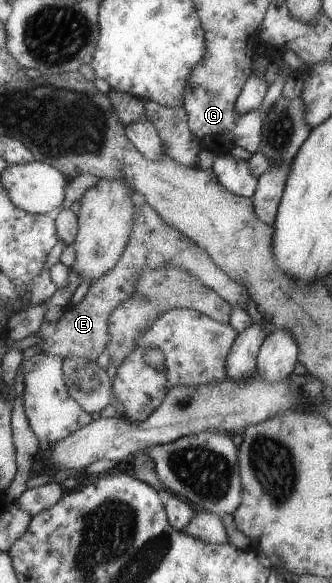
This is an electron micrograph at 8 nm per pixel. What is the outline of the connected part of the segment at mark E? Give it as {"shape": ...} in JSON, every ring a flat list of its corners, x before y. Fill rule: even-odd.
{"shape":[[144,203,140,206,135,206,133,230,130,233,130,239,126,243,125,249,122,251,117,263,113,269,106,271,102,277,94,279,83,298,76,304,68,305,63,308,62,315,55,322,43,321,41,329,33,334,39,337,36,346,39,347,43,354,50,356,59,356,65,358,83,358,95,362,97,356,105,351,107,343,110,341,109,317,114,307,122,305,125,298,129,298,134,294,134,289,137,287,138,279,141,278,143,270,154,270,155,268,164,268,167,266,177,266,190,272,195,279,198,279,205,287,211,288,214,292,218,292,220,296,231,306,245,307,247,302,250,302,250,295,246,287,228,276,226,272,222,272,213,260,206,254,203,248,190,240,183,232,167,224,149,204]]}

